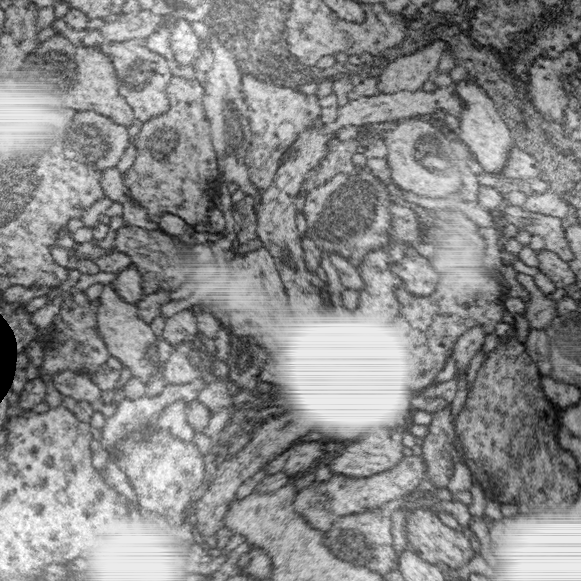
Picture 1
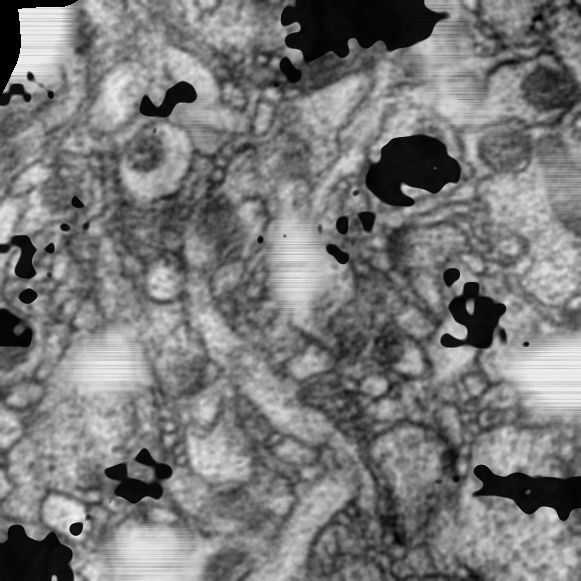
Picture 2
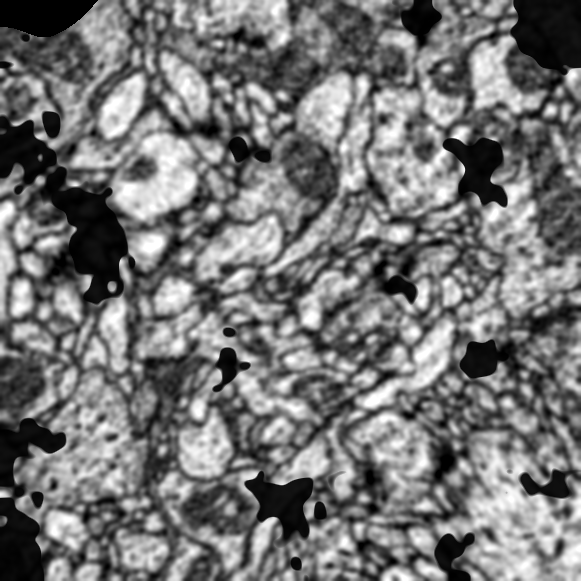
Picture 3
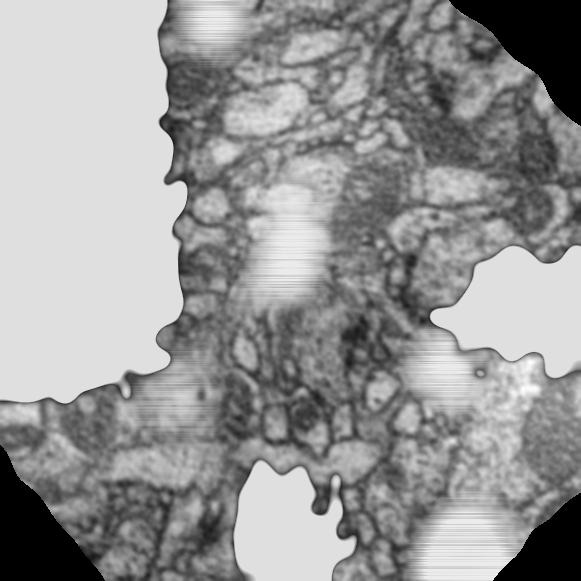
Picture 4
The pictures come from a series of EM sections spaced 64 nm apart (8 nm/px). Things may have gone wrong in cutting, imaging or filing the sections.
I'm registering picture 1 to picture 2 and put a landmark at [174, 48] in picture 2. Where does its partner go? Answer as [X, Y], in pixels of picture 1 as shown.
[421, 55]

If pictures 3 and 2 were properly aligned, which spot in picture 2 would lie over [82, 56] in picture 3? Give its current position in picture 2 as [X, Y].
[84, 22]

